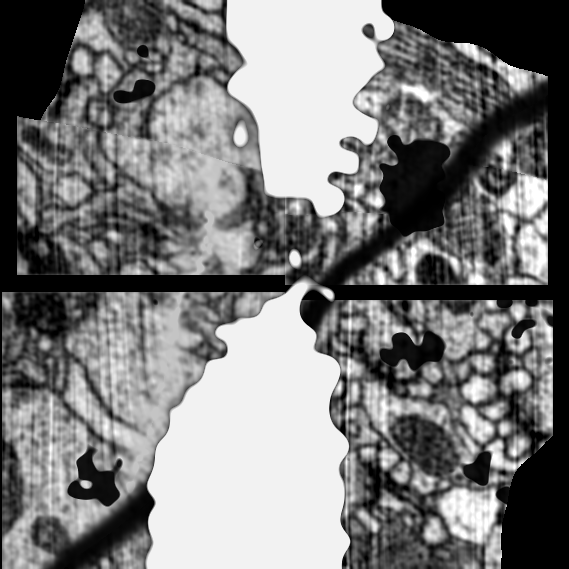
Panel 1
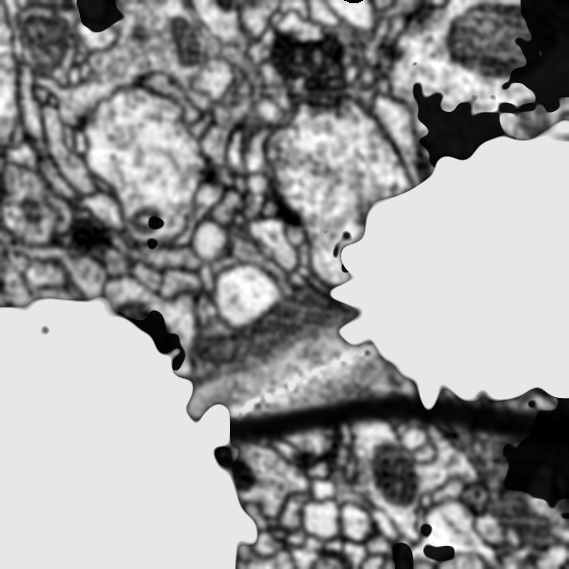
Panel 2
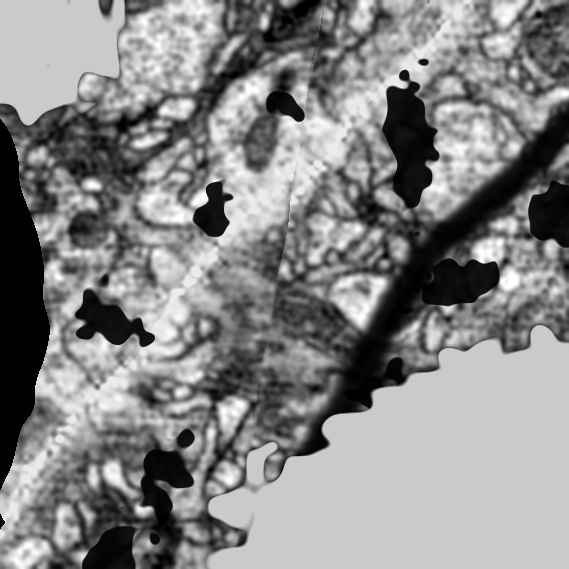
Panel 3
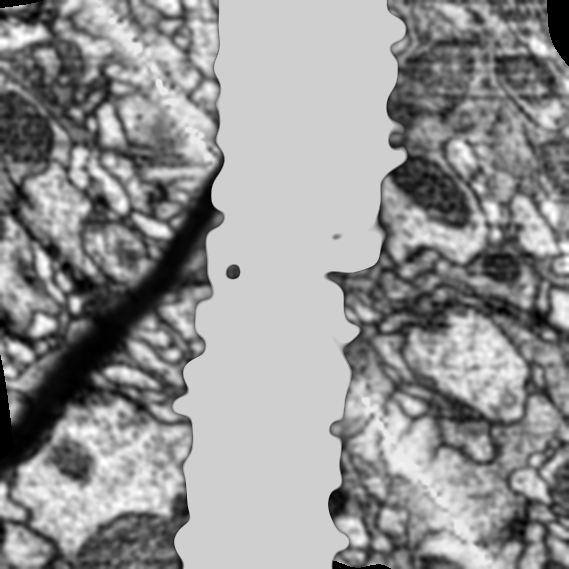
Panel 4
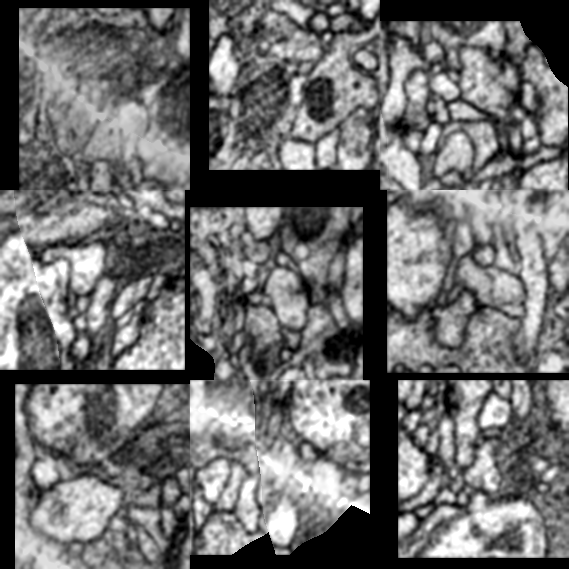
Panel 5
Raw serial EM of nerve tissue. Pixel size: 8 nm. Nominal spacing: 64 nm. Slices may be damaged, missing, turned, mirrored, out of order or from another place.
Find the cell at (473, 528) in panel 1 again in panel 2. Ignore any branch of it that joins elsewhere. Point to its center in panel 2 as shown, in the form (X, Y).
(450, 529)

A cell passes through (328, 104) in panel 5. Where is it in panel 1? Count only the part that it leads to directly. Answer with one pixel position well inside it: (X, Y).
(436, 277)

